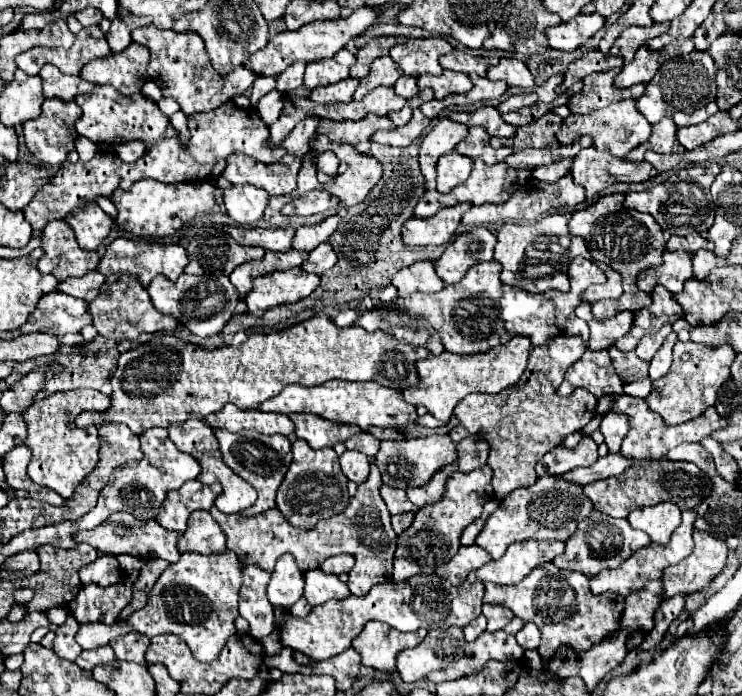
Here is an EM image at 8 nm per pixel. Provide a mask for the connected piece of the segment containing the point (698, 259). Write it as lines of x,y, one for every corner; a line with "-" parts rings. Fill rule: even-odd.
698,250
698,252
694,252
694,256
692,256
694,276
700,278
700,280
704,280
704,278
710,274
710,270
716,268
716,266
720,266
720,264
724,264
724,262
722,262
714,252
710,252
710,250

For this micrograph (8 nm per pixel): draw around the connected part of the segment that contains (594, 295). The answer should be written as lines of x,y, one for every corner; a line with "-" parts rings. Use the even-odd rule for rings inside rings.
598,264
604,274
608,276
608,280
604,284
598,284
598,286
592,286
592,292
588,294
586,302
598,302
598,300
604,300
604,298
618,298
622,294
622,276
612,270
610,266
604,266
604,264

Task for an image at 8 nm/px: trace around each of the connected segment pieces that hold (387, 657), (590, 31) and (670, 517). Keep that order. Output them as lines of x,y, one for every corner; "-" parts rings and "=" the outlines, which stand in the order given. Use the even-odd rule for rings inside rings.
370,622
354,638
352,648
362,656
364,666
372,666
384,674
396,672
396,654
402,648
418,646
426,636
426,630
416,632
398,632
382,622
=
578,14
570,22
562,22
546,30
550,48
558,50
576,50
590,36
594,36
604,26
604,18
598,14
=
662,502
656,506
646,508
634,508
628,514
628,522
636,530
644,530
652,542
666,544
672,536
672,532
680,524
680,508
670,502

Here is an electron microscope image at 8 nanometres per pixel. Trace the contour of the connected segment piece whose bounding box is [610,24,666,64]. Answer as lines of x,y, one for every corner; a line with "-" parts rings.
660,24
660,26
654,26
654,28
640,28
640,26
630,26
626,28
626,32
622,32
618,36
618,40
614,42
610,54
620,54
624,58
624,64
632,62
634,54
638,52
638,48
642,44
646,44
652,36
656,34
662,34
666,28

